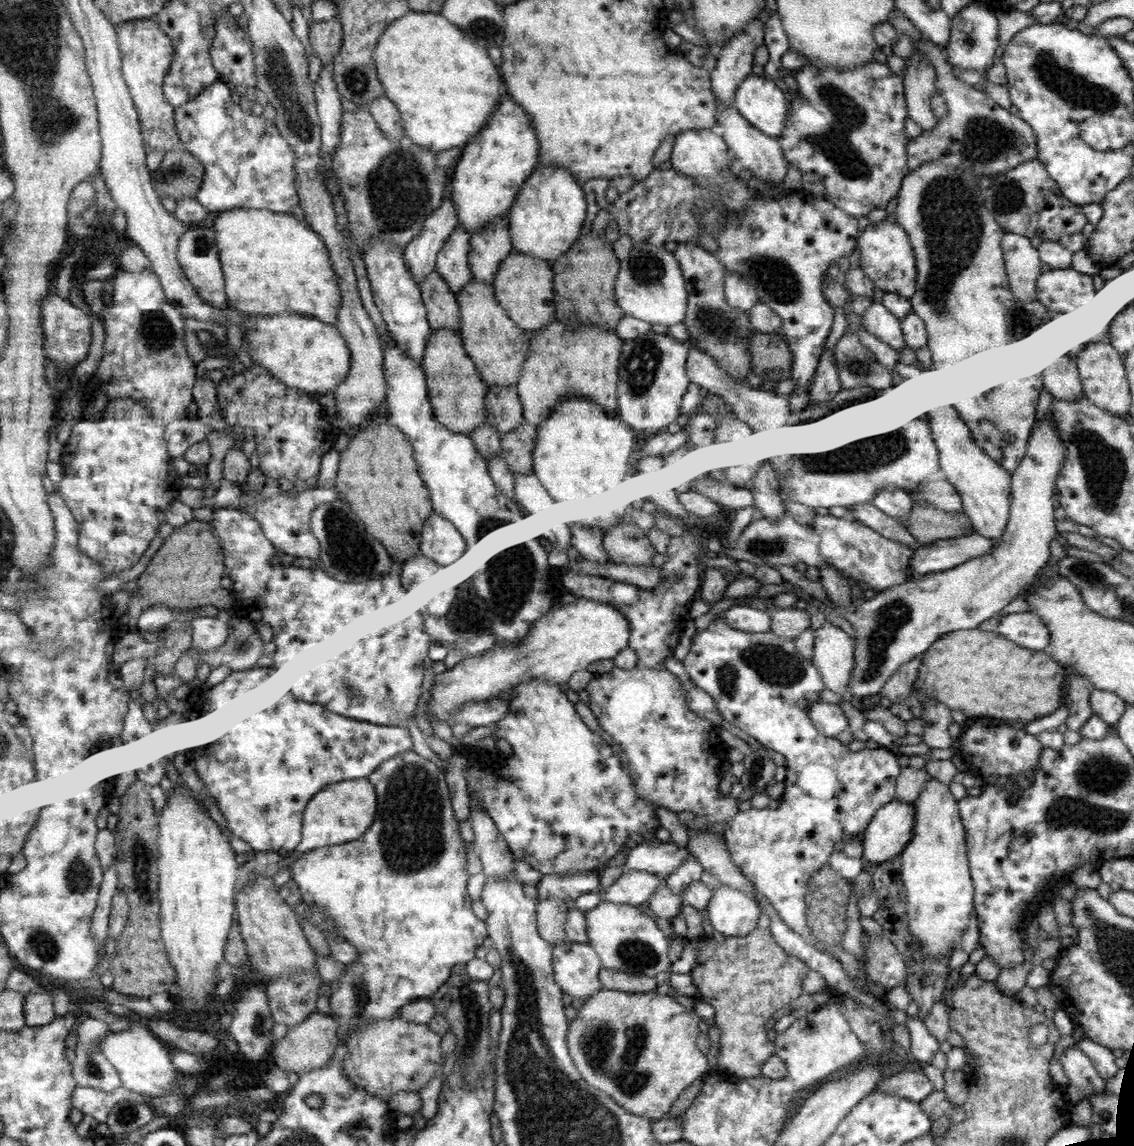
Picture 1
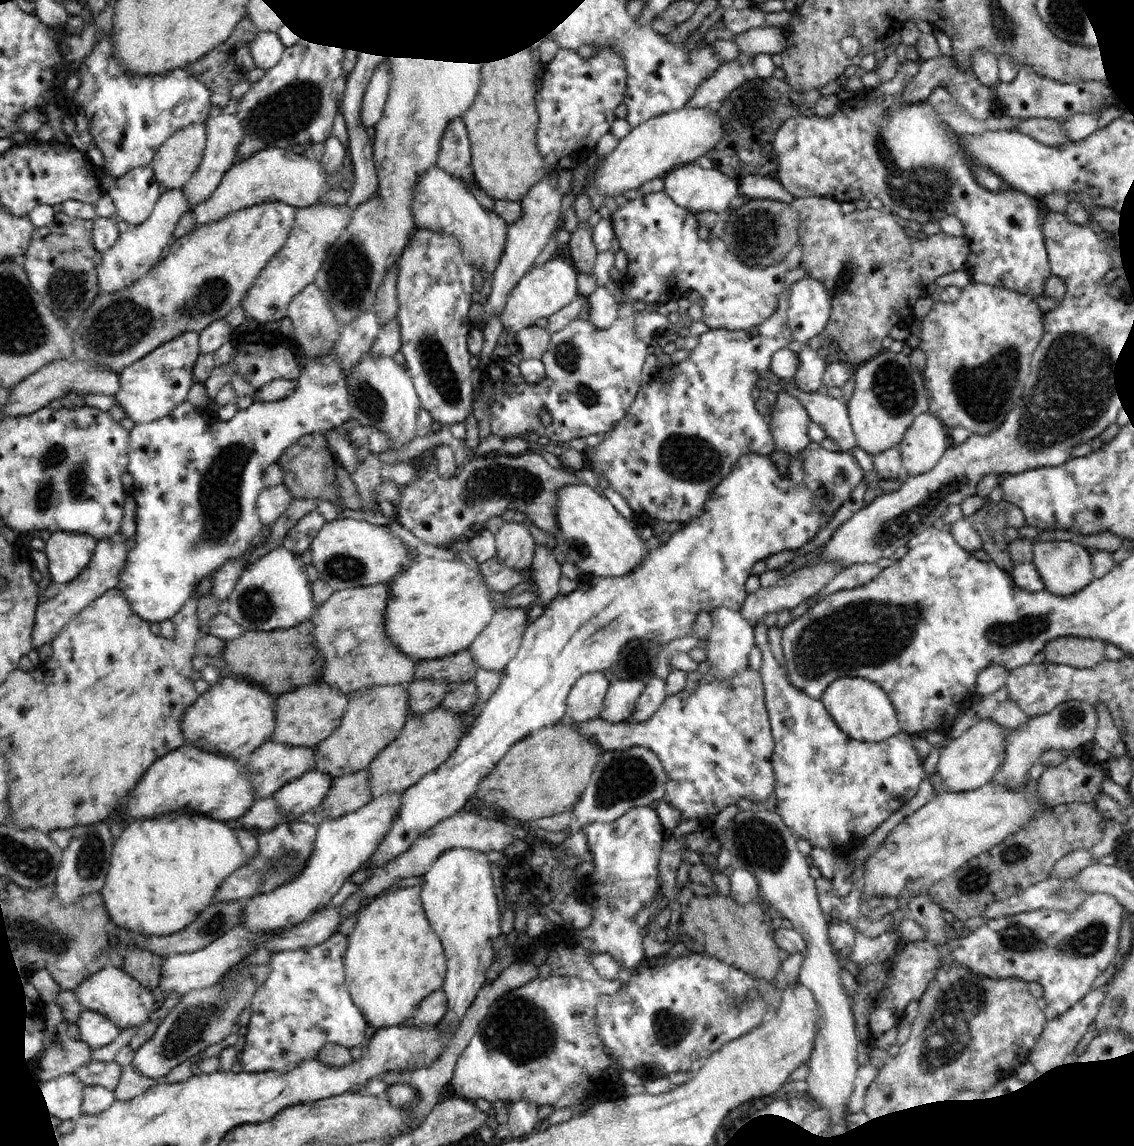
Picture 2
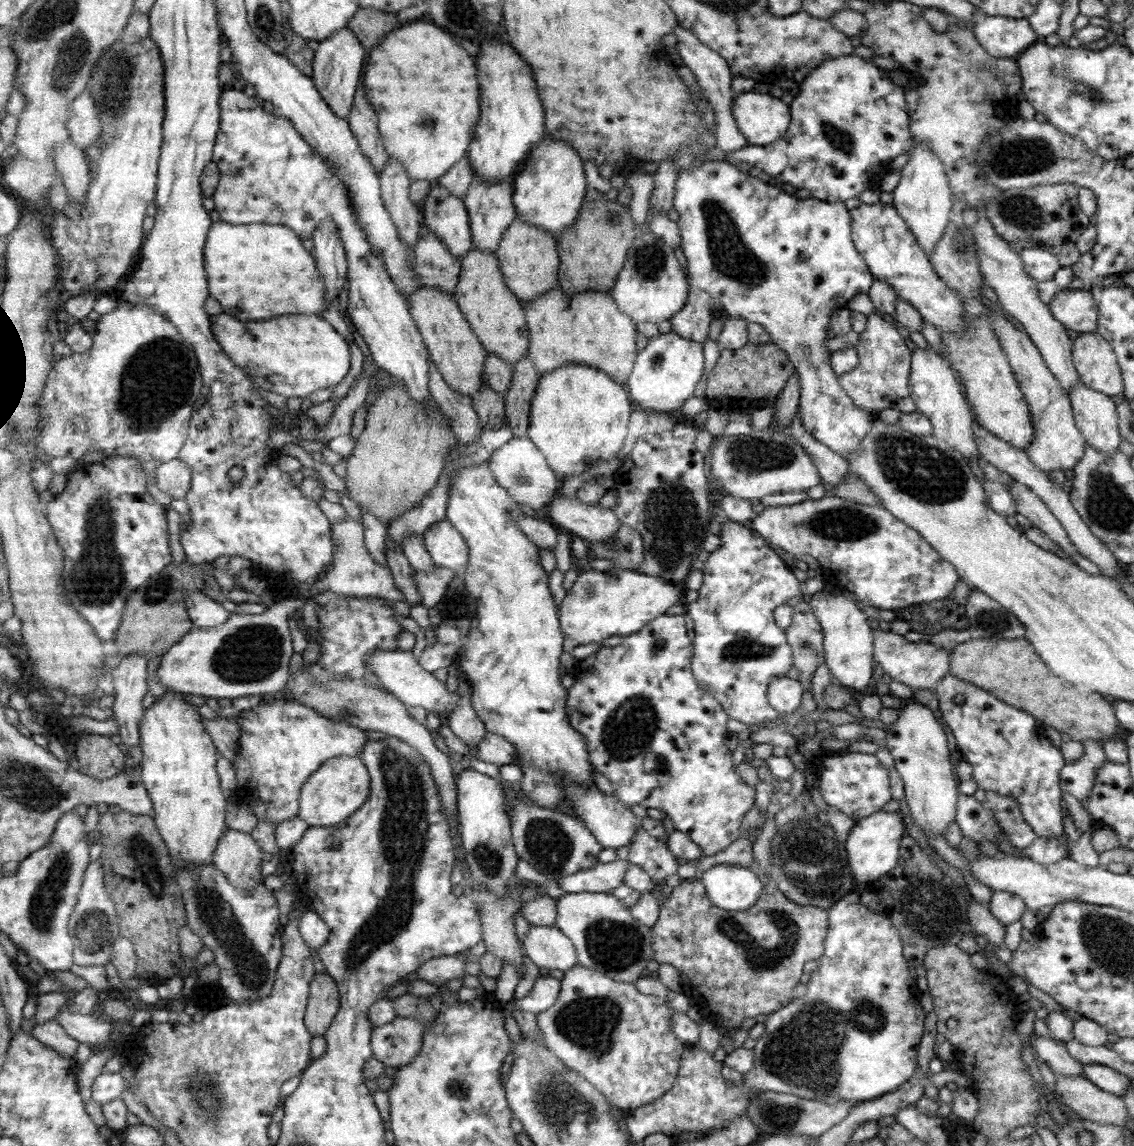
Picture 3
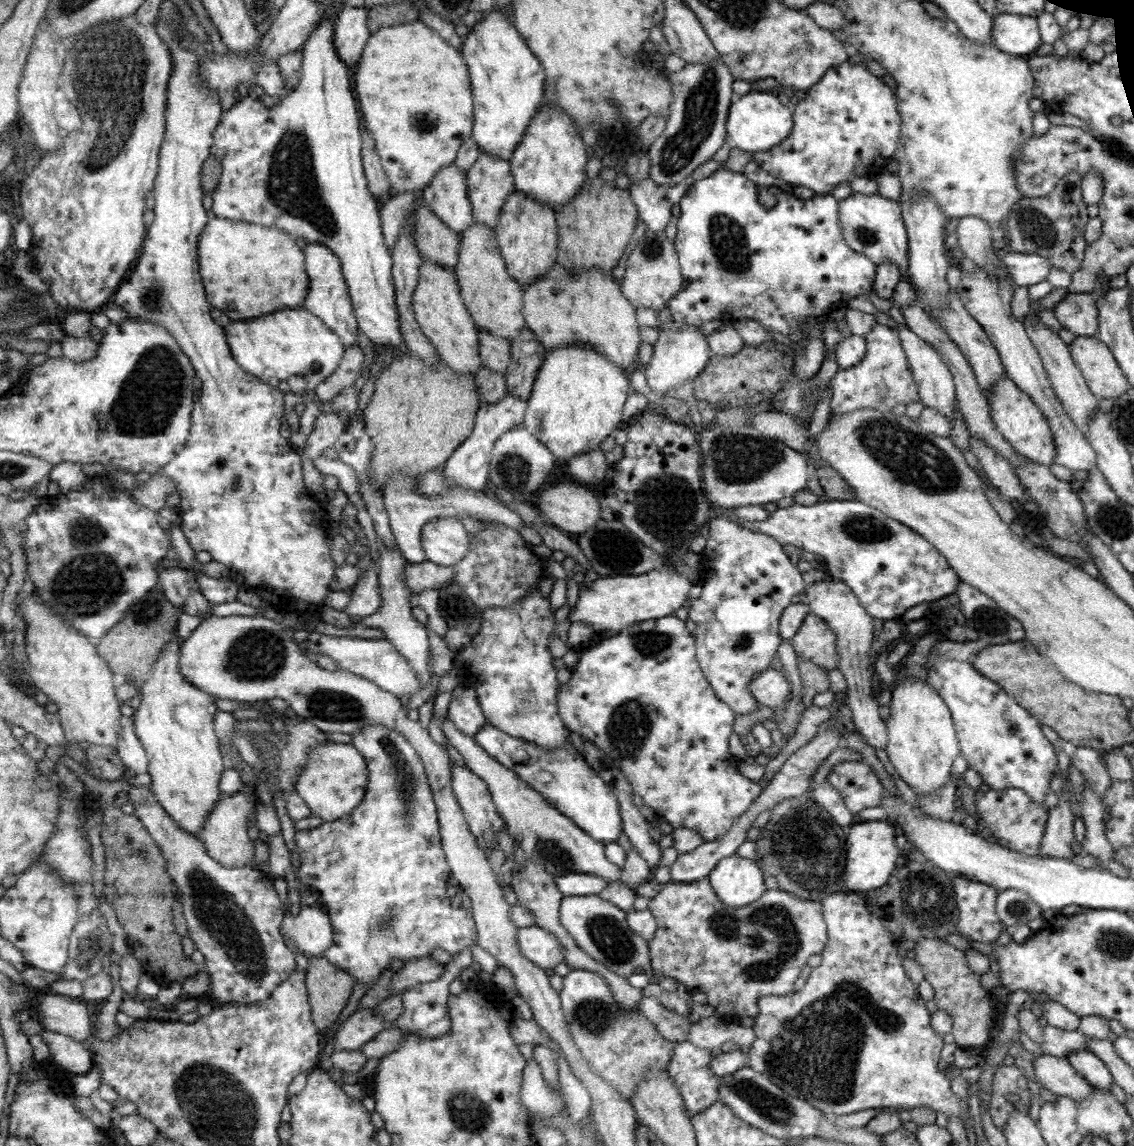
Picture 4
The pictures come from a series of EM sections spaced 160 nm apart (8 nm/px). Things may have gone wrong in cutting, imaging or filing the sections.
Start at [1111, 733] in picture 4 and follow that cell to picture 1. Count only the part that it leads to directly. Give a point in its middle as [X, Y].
[974, 671]

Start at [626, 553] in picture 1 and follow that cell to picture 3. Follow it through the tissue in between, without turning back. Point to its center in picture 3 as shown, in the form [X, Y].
[597, 523]

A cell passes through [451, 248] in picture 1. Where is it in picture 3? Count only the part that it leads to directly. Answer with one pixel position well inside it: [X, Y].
[448, 217]

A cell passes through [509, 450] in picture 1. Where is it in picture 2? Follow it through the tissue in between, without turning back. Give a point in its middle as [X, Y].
[454, 667]

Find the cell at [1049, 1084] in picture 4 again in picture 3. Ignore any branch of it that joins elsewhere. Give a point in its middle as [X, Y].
[1087, 1102]

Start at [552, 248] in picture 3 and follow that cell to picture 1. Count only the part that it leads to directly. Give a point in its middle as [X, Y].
[526, 287]

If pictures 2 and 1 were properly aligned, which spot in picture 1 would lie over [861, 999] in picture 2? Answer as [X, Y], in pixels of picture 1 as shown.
[59, 683]

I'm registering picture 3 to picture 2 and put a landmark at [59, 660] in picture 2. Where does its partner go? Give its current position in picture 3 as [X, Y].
[668, 68]

